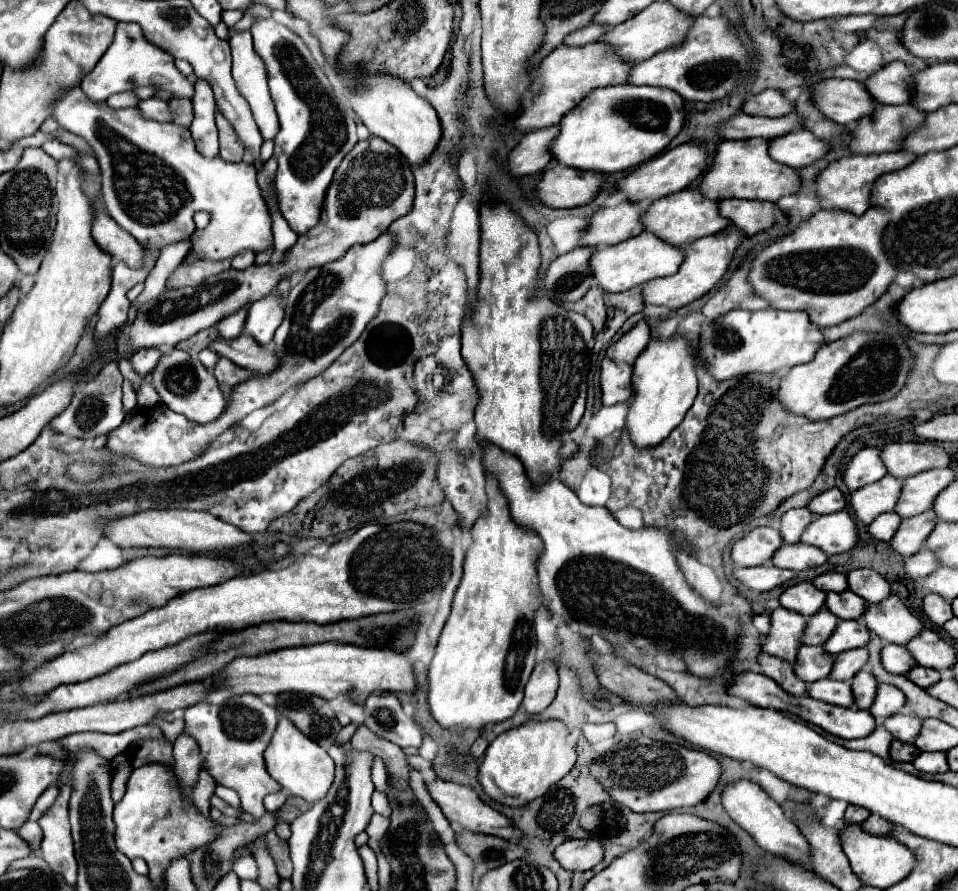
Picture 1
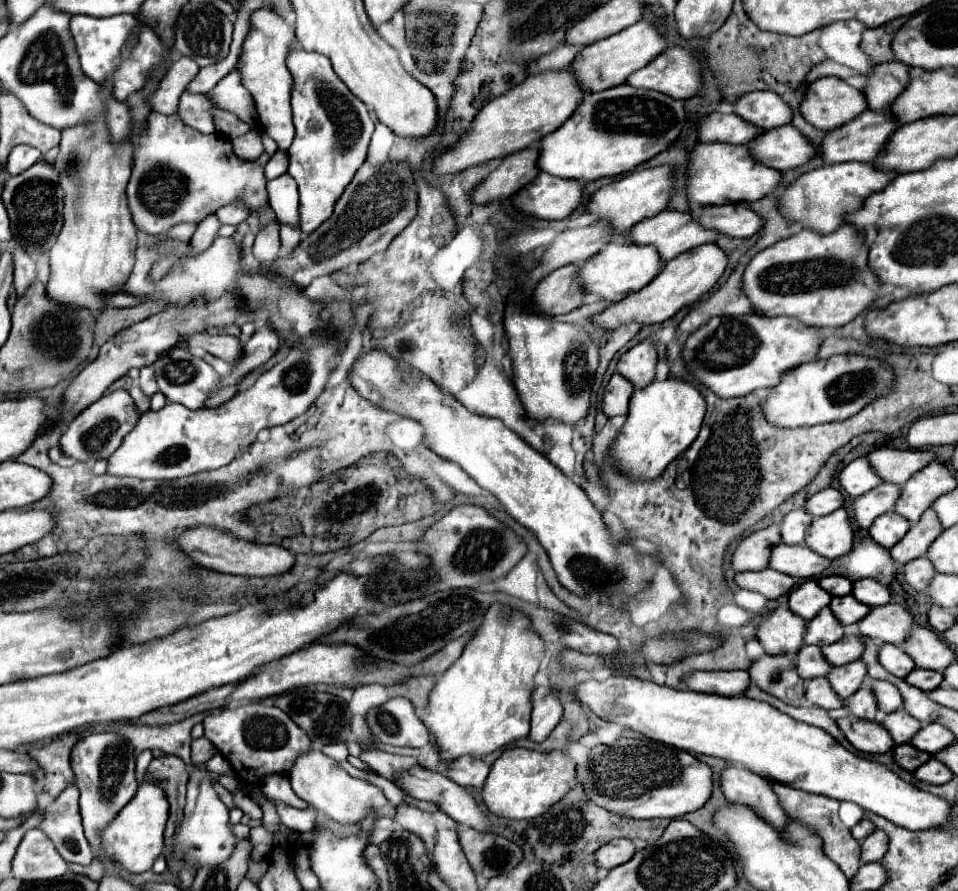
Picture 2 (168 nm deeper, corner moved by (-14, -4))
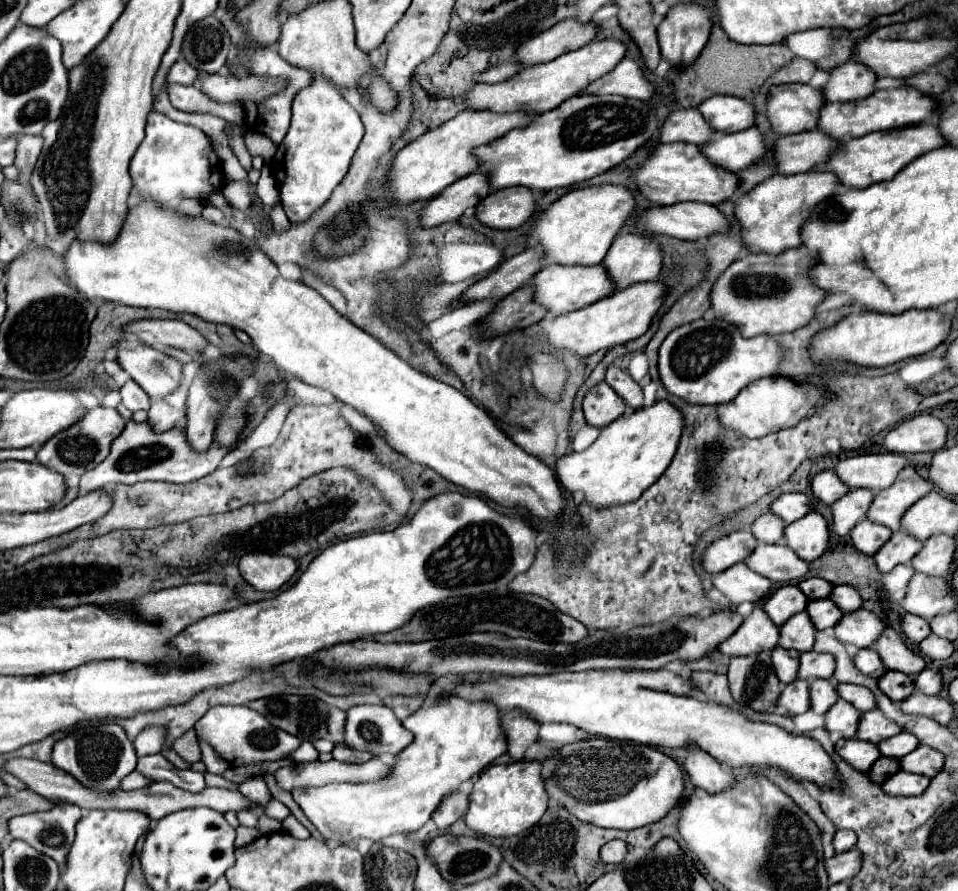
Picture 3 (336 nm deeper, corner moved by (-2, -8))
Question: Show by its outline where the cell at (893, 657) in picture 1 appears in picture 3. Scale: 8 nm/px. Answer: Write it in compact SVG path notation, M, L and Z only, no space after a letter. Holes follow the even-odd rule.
M871 648L857 650L857 654L853 656L853 664L855 664L855 668L859 668L859 672L863 672L865 676L871 676L875 680L887 672L883 662L879 660L879 654L875 654L875 650L871 650Z

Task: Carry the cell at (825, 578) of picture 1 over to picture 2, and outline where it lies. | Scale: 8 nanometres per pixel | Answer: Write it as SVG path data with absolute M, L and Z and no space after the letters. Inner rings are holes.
M827 576L827 578L819 578L819 586L827 590L831 596L847 596L853 588L853 582L843 576Z

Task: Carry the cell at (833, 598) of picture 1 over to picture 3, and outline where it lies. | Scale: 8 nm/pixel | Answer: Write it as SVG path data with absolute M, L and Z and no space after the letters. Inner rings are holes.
M829 598L827 600L809 602L805 612L809 612L809 618L811 618L811 622L813 622L813 626L817 630L825 630L825 628L835 626L841 620L841 616L843 616L843 612Z

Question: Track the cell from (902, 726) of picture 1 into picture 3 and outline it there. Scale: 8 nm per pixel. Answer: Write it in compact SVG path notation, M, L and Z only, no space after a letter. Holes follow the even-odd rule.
M869 710L869 712L863 712L861 718L859 718L855 738L879 744L881 740L891 738L891 736L895 736L899 732L901 732L901 728L895 722L887 720L879 710Z

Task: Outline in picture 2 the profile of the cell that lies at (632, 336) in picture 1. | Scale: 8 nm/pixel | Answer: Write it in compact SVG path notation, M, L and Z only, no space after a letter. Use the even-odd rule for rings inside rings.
M651 338L627 350L617 362L617 372L623 374L635 388L647 386L655 378L655 368L657 368L657 352Z

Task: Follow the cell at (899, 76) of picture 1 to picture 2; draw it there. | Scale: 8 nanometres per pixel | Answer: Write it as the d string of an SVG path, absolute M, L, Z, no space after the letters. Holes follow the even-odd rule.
M887 62L887 64L877 64L869 74L867 74L867 86L863 88L867 104L871 110L885 110L889 108L899 94L909 84L909 66L903 62Z

